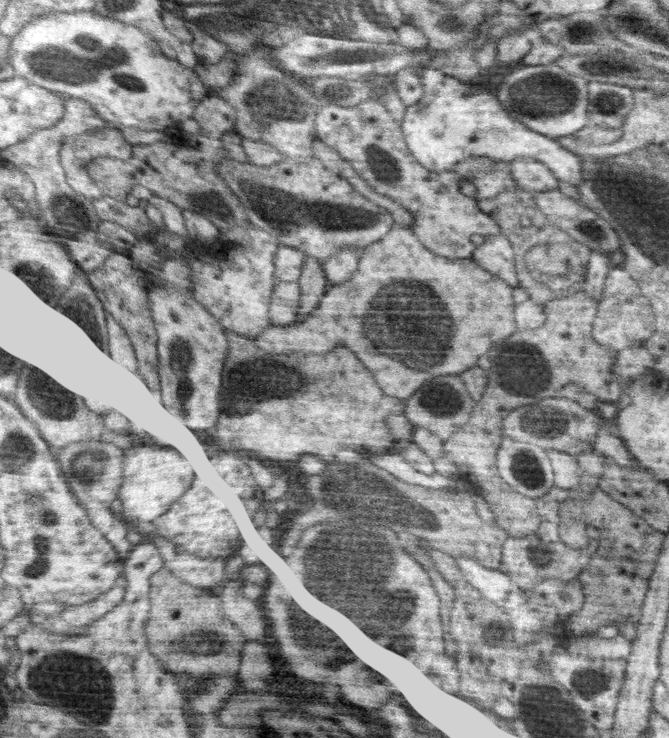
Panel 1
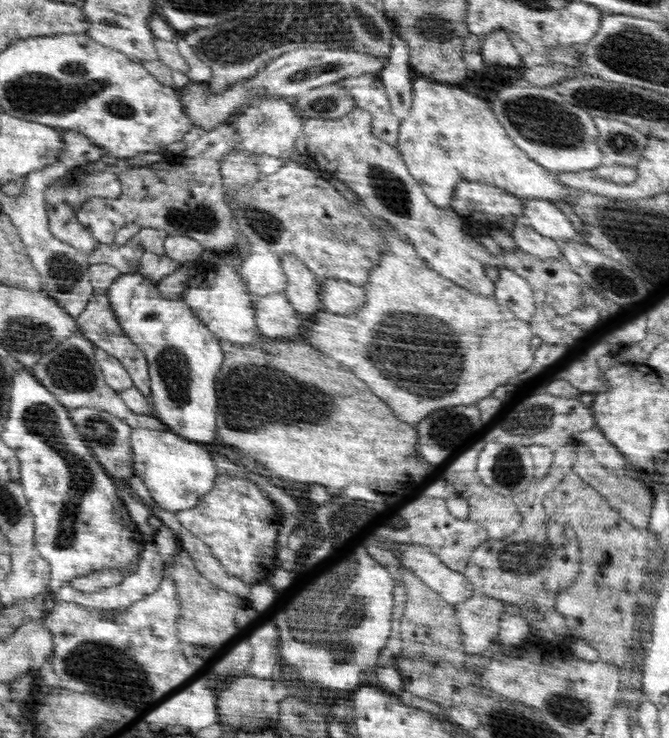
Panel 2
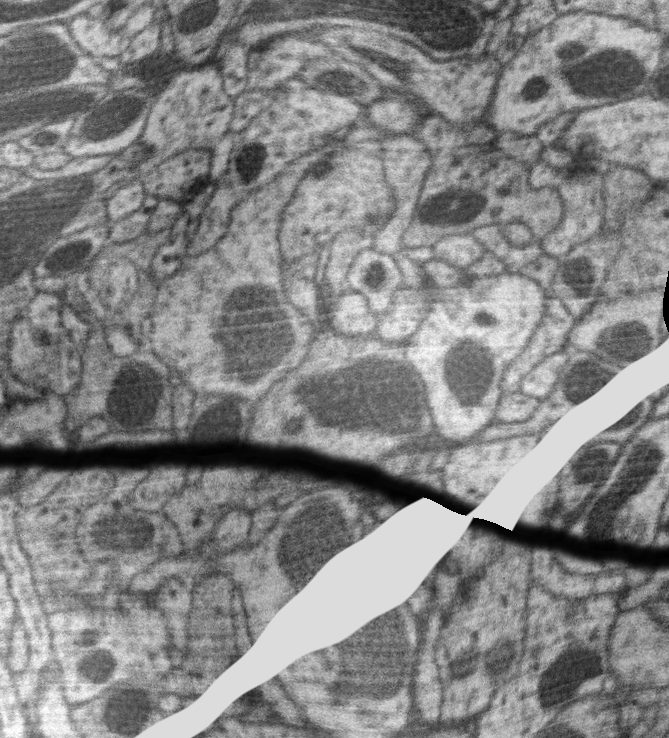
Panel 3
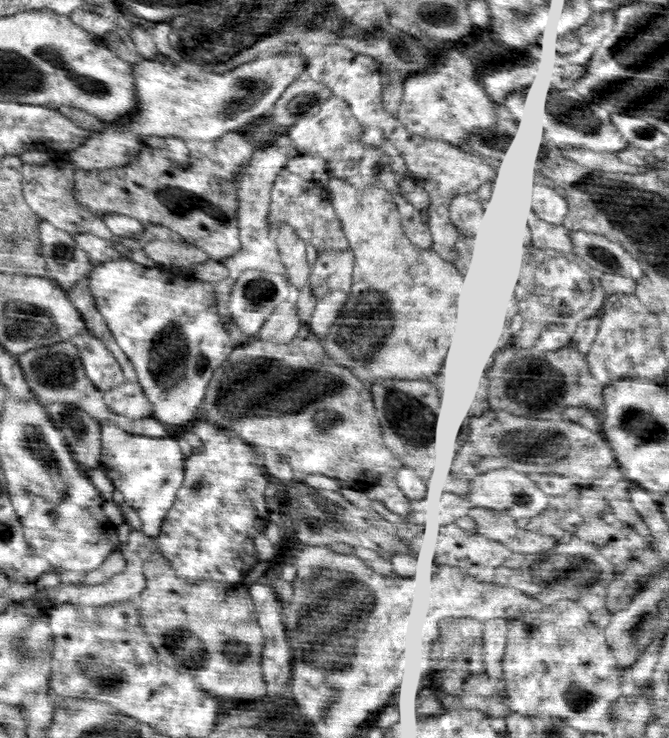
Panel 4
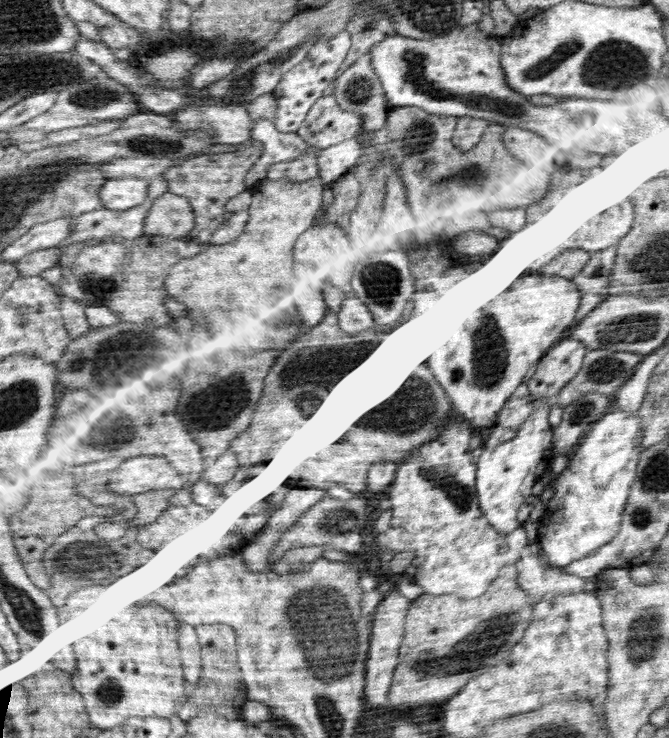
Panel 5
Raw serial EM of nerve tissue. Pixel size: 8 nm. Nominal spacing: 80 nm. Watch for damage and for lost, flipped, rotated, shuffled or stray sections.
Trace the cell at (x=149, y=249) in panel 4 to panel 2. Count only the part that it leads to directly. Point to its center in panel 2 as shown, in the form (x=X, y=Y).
(x=185, y=250)

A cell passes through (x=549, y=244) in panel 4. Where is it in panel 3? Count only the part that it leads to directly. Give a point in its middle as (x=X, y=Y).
(x=134, y=224)

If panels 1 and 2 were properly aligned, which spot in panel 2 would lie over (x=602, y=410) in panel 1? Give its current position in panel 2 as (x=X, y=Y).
(x=584, y=401)

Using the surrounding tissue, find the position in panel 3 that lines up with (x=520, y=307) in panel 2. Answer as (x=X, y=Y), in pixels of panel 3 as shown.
(x=160, y=278)

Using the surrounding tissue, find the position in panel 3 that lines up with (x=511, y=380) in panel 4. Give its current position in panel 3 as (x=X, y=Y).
(x=150, y=388)

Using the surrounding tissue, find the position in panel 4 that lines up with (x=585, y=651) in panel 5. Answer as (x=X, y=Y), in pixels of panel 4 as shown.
(x=78, y=660)

